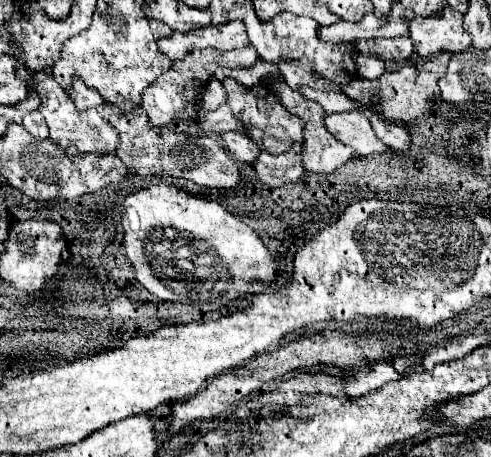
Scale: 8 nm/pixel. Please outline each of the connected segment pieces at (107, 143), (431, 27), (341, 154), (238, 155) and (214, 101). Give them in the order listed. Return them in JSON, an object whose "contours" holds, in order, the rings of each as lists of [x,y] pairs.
{"contours":[[[[26,66],[18,68],[16,72],[18,78],[22,78],[30,90],[34,90],[40,96],[40,114],[44,116],[48,130],[50,130],[50,138],[60,146],[60,148],[68,148],[70,144],[74,144],[80,152],[114,152],[118,146],[118,134],[110,128],[110,124],[96,112],[96,108],[92,110],[82,110],[78,112],[78,108],[72,104],[72,100],[68,98],[68,94],[60,88],[60,84],[50,78],[44,76],[44,80],[36,82],[34,70],[28,70]]],[[[446,6],[438,16],[430,16],[430,21],[426,18],[414,17],[409,23],[409,38],[418,56],[430,58],[442,50],[456,54],[470,48],[470,36],[462,28],[460,12]]],[[[274,80],[274,82],[270,82],[268,86],[270,86],[270,90],[274,92],[276,100],[278,100],[288,112],[300,116],[300,118],[306,122],[306,126],[304,126],[304,148],[302,148],[302,160],[304,160],[304,168],[306,168],[306,170],[310,170],[310,172],[334,172],[334,164],[336,164],[336,166],[342,166],[344,162],[348,162],[350,158],[356,156],[356,152],[354,152],[350,146],[338,142],[338,140],[326,130],[326,126],[324,126],[324,114],[326,114],[326,112],[322,110],[320,104],[316,104],[316,102],[304,98],[302,94],[294,92],[284,80]]],[[[224,132],[222,142],[226,146],[226,150],[230,152],[230,156],[234,156],[238,162],[246,162],[252,164],[258,158],[258,144],[254,144],[250,138],[246,138],[242,132]]],[[[210,80],[210,84],[208,84],[208,94],[206,94],[206,98],[204,98],[204,110],[214,110],[214,108],[218,108],[222,102],[224,102],[224,98],[226,98],[226,92],[224,92],[224,88],[222,88],[222,82],[220,80]]]]}

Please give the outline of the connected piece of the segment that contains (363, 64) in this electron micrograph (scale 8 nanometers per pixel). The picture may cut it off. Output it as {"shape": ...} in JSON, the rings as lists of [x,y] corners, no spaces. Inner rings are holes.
{"shape":[[[360,54],[358,56],[358,72],[362,78],[376,80],[378,76],[382,76],[386,72],[386,62],[382,58],[376,58],[376,56]]]}

